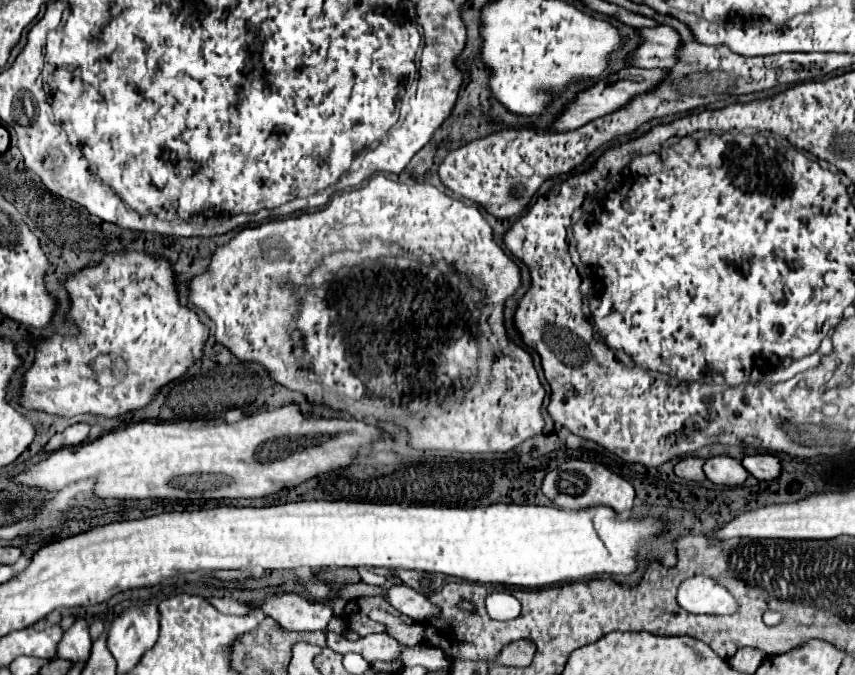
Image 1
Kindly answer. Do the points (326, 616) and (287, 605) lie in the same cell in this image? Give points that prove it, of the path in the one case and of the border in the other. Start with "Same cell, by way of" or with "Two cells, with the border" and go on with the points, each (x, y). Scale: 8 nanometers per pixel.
Same cell, by way of (319, 622), (291, 613)

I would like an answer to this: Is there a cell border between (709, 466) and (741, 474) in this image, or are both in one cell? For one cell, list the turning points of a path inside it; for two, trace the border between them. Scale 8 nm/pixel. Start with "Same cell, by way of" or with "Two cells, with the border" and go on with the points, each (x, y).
Same cell, by way of (712, 474)

